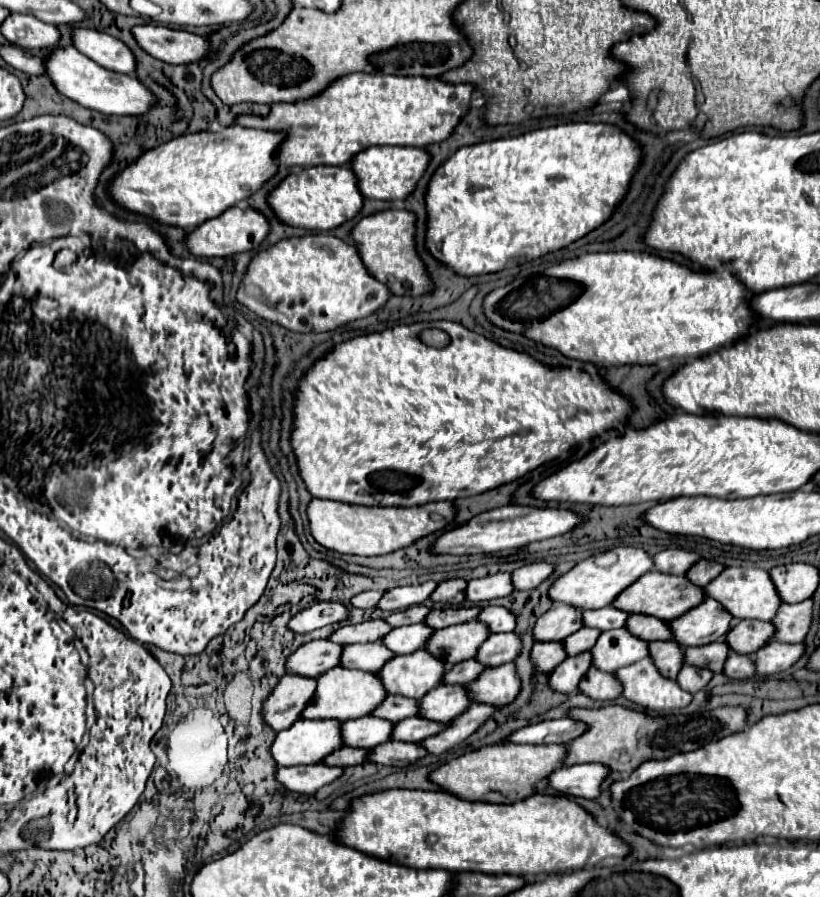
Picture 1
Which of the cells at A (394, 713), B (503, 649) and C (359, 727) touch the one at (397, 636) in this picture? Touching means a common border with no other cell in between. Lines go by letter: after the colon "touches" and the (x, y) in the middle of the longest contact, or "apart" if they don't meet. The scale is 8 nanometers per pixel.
A: apart
B: apart
C: apart

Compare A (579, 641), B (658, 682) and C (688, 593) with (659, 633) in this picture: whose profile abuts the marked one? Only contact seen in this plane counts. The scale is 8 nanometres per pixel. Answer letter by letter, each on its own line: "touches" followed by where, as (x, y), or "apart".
A: apart
B: apart
C: touches (650, 614)

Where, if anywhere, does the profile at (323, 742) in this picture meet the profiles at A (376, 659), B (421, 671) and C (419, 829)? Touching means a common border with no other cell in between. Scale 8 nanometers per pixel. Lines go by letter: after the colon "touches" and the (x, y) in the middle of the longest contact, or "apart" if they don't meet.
A: apart
B: apart
C: apart

